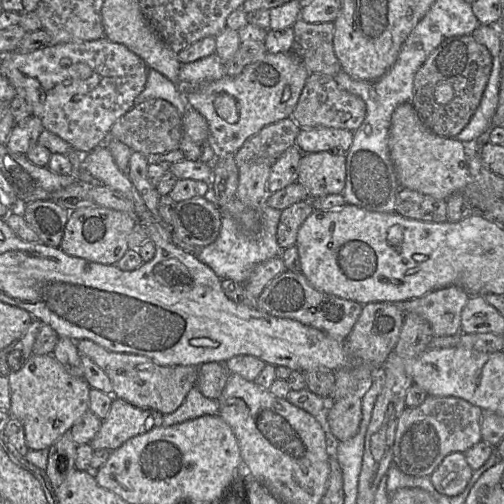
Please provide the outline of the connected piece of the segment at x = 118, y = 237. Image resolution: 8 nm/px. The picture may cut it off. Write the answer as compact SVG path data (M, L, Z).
M102 206L70 211L60 248L70 256L101 264L116 265L129 250L127 240L137 224L140 223L134 216Z

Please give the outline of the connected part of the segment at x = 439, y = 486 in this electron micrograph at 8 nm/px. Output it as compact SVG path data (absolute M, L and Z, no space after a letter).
M464 453L447 455L430 475L435 489L442 495L453 497L463 492L468 485L473 470L468 465Z

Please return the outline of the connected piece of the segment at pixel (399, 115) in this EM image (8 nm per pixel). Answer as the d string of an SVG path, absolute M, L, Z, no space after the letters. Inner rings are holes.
M411 102L399 105L392 114L389 149L401 188L408 188L436 199L447 200L452 194L464 192L471 181L467 164L466 144L457 138L446 138L432 132L422 121Z

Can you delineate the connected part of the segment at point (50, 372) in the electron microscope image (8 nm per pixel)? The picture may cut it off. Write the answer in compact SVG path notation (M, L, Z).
M31 355L25 365L8 375L10 387L10 410L12 418L18 419L24 426L27 446L30 450L50 448L61 436L70 431L72 426L90 410L91 387L84 378L69 374L53 355Z

